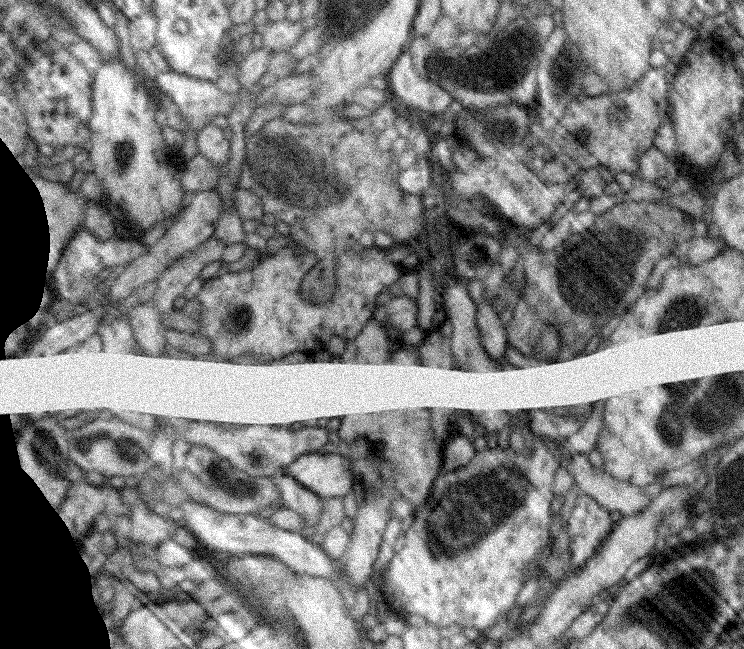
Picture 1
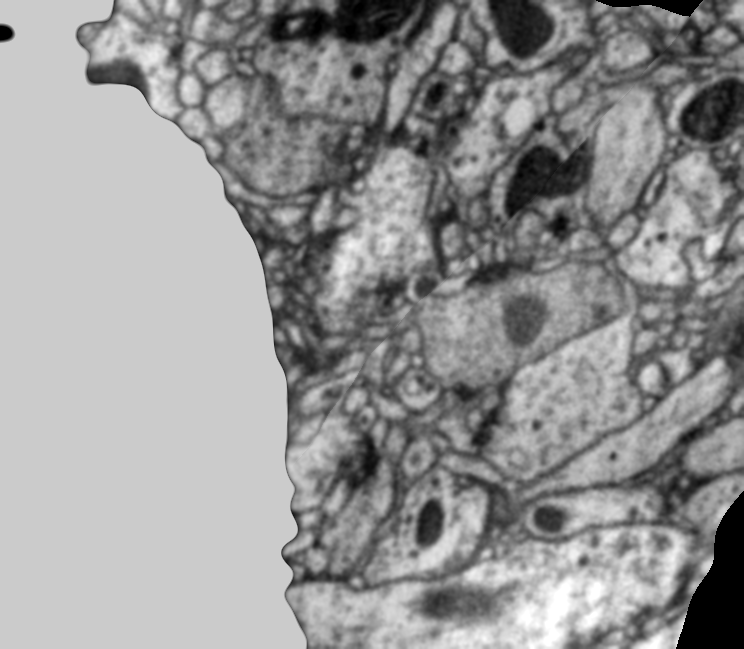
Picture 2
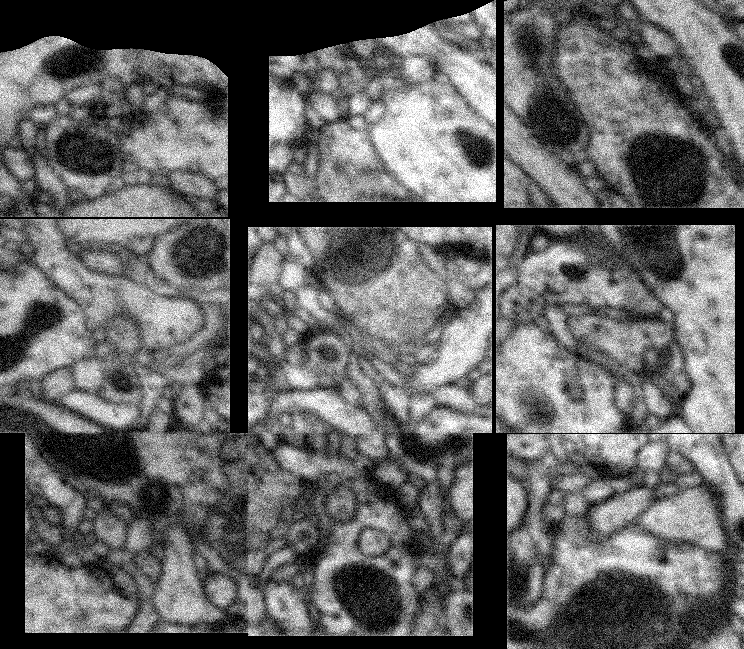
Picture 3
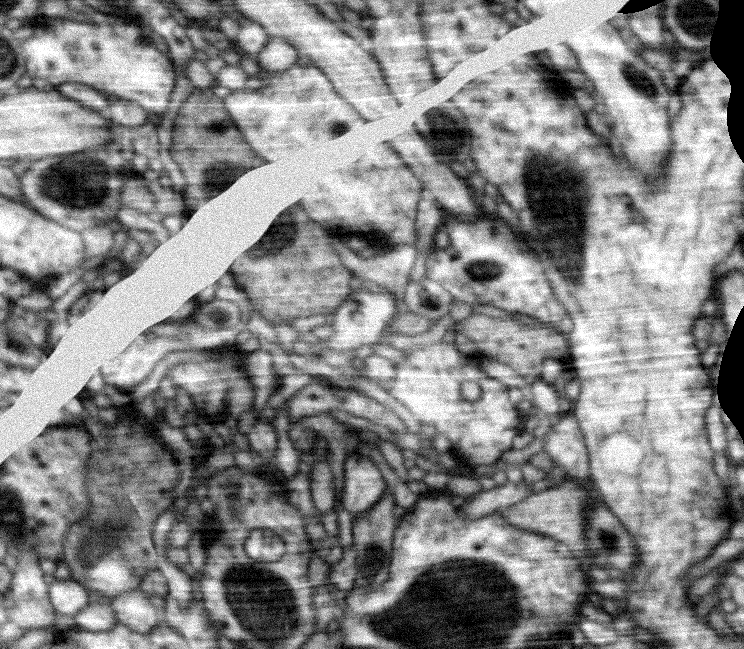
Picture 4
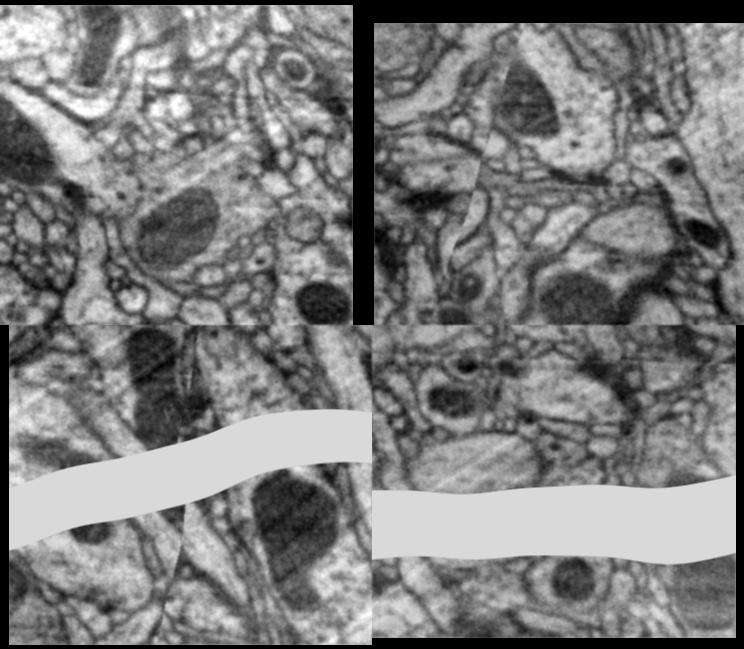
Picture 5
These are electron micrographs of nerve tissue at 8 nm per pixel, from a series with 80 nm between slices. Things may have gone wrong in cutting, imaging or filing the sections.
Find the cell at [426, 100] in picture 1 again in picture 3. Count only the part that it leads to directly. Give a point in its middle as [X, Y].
[118, 418]

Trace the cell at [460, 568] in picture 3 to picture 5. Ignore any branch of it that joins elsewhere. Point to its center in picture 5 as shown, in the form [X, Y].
[462, 254]

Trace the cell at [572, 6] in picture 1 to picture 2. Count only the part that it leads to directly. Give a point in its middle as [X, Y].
[630, 134]

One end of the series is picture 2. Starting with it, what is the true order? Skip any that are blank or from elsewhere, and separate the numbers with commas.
2, 4, 3, 5, 1

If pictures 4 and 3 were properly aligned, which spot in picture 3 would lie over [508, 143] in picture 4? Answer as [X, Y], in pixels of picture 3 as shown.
[617, 136]

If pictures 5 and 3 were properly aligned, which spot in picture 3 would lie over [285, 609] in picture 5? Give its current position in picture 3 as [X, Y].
[646, 271]

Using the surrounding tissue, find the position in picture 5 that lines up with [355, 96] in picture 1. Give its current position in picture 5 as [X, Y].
[99, 156]

